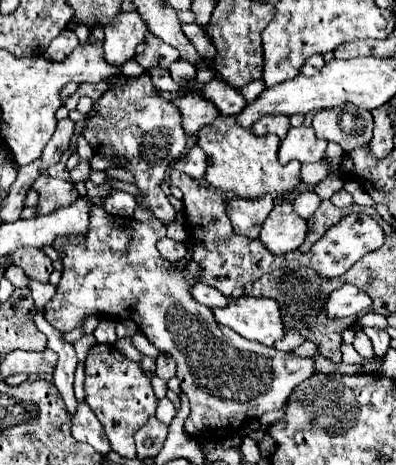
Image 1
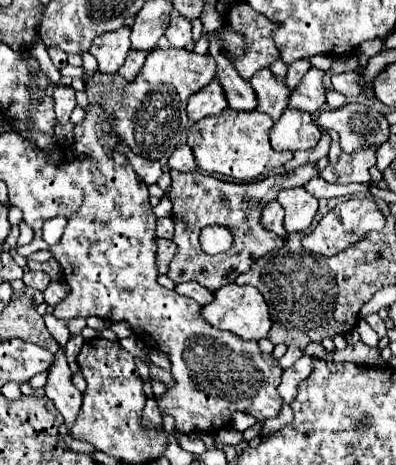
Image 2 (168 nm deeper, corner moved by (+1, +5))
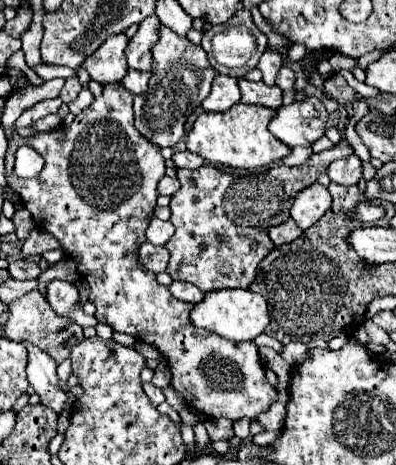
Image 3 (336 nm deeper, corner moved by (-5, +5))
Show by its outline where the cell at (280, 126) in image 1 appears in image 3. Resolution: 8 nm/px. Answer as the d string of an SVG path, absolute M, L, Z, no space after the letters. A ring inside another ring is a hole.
M266 49L258 61L258 69L262 71L262 81L266 85L276 85L276 77L280 73L280 67L282 67L282 57L276 51Z

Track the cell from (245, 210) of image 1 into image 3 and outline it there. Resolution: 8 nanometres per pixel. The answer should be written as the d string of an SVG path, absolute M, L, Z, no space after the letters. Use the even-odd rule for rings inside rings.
M284 221L282 225L276 225L276 227L270 227L268 229L268 235L272 237L274 245L282 245L282 243L290 243L294 239L298 239L302 235L302 229L292 221Z

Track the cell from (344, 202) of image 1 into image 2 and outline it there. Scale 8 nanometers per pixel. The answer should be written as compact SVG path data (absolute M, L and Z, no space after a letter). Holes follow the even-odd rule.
M372 147L360 149L356 153L342 153L336 163L328 163L328 167L320 173L324 181L348 185L348 183L370 183L370 167L376 163L376 151Z

